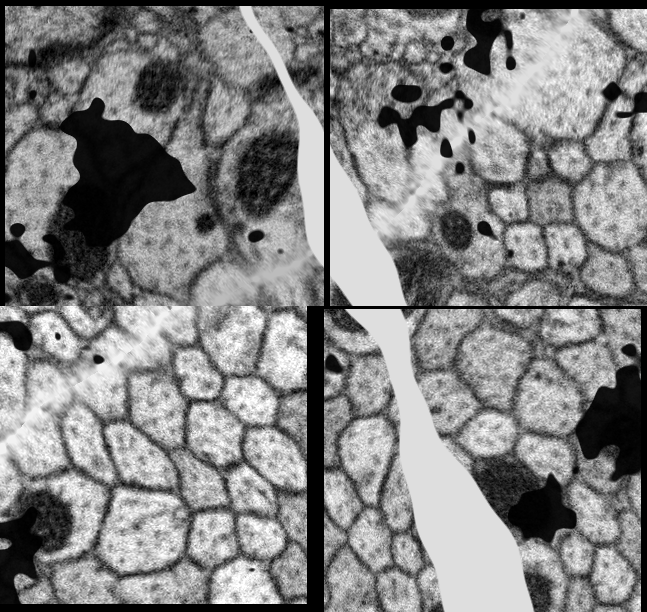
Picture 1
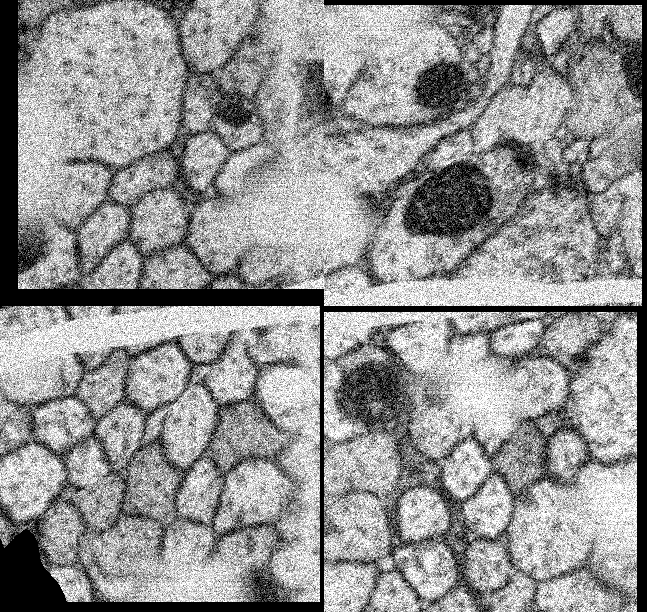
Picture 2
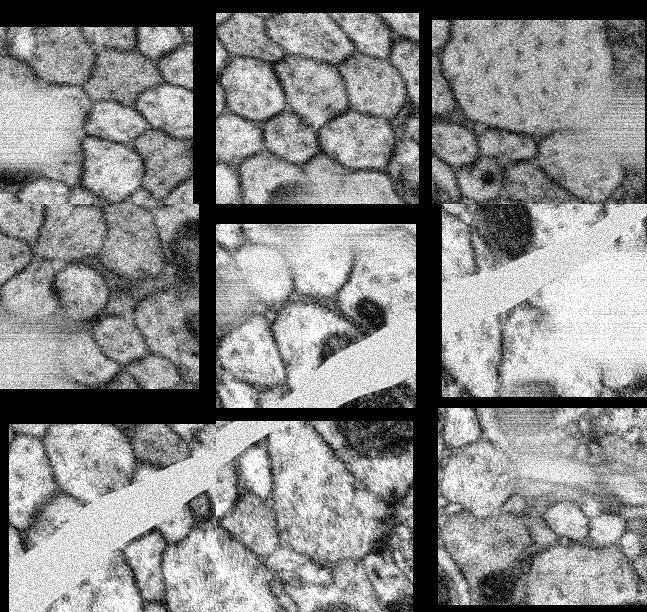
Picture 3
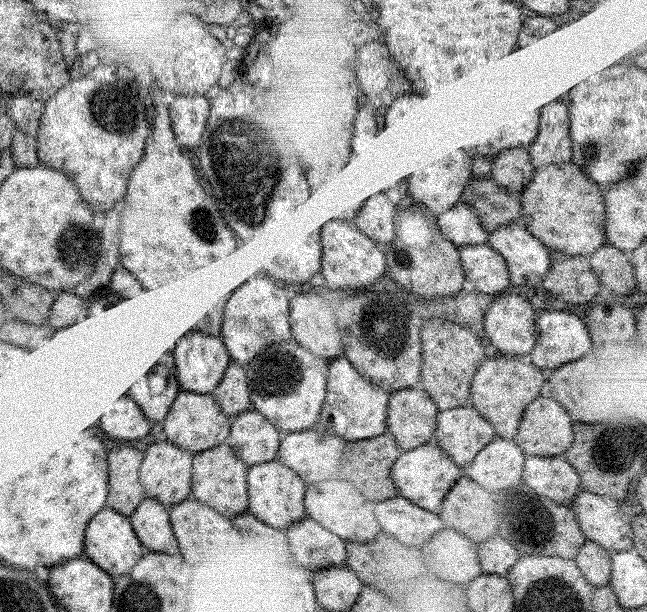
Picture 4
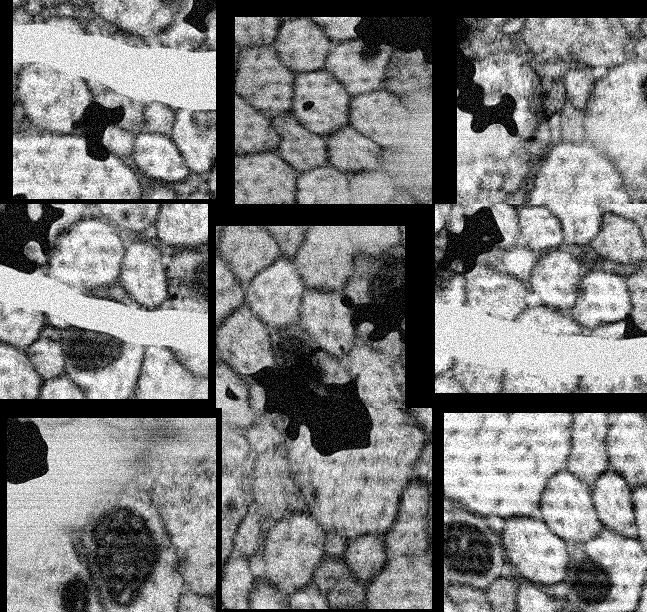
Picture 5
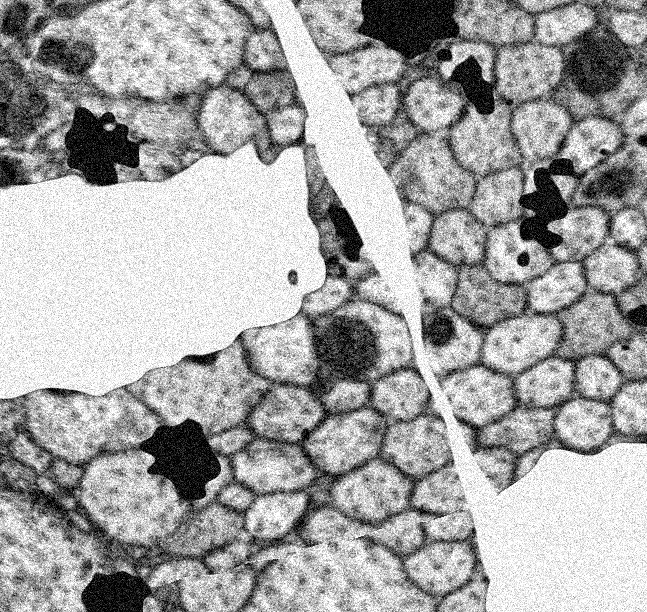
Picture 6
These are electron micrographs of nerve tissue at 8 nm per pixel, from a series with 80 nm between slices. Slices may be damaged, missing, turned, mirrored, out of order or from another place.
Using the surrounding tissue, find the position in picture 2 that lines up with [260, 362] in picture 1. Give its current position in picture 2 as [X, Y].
[273, 362]

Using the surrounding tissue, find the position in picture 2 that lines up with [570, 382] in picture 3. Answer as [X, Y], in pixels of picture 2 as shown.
[418, 55]

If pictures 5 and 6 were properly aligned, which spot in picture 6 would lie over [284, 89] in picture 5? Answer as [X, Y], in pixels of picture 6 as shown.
[437, 430]

